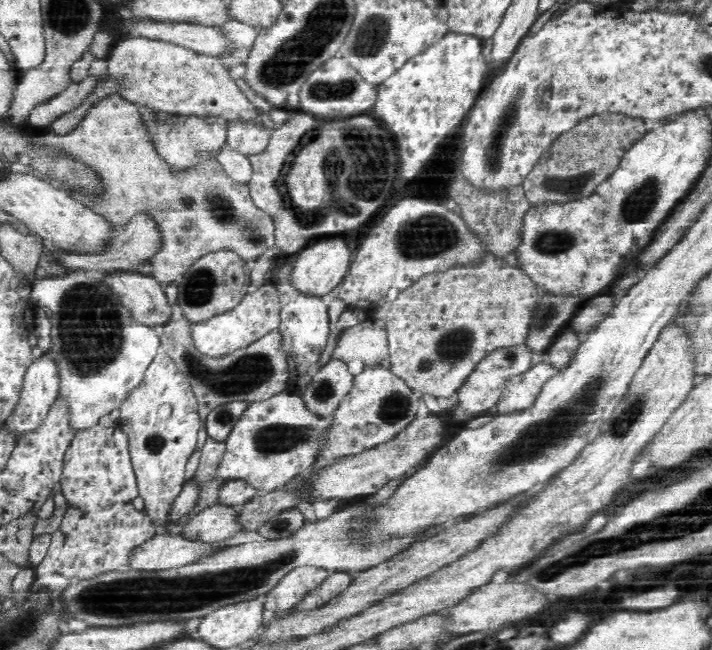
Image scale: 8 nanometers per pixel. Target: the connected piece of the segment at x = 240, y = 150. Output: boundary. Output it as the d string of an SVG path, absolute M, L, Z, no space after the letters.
M230 122L228 128L226 147L232 152L252 158L258 156L266 150L271 138L270 131L259 126L249 126L249 124L234 124Z

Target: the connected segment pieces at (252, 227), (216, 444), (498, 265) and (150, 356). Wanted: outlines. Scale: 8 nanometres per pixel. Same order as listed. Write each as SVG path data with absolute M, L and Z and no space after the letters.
M121 95L108 96L106 100L96 104L76 125L76 128L72 129L72 132L64 135L56 131L38 132L38 139L44 141L48 147L68 149L74 157L88 161L100 171L106 183L106 196L100 202L92 200L88 207L112 221L114 226L119 228L124 226L134 213L144 209L150 209L154 213L164 233L164 250L150 262L150 266L145 271L164 286L176 281L181 275L186 275L186 272L204 256L228 250L236 252L244 260L252 263L263 253L271 252L271 249L276 246L274 223L254 204L247 185L236 184L225 174L221 164L216 160L206 162L198 170L180 174L178 178L171 176L163 167L161 160L157 158L151 142L145 136L145 130L141 126L134 103L128 102Z
M208 436L201 450L199 468L194 477L197 492L199 492L196 506L175 523L160 526L159 534L181 532L181 529L186 528L198 514L220 504L220 492L224 490L228 480L224 479L218 472L224 464L226 452L228 452L228 443L214 440Z
M484 254L446 272L424 276L394 303L374 309L374 319L385 324L390 370L418 394L457 396L477 364L498 348L526 343L541 304L539 290L510 260Z
M84 266L30 283L33 304L52 311L53 350L47 355L58 361L62 377L59 396L70 401L72 427L80 431L96 427L100 418L121 410L163 346L156 330L139 324L123 306L107 284L112 278L106 266Z

